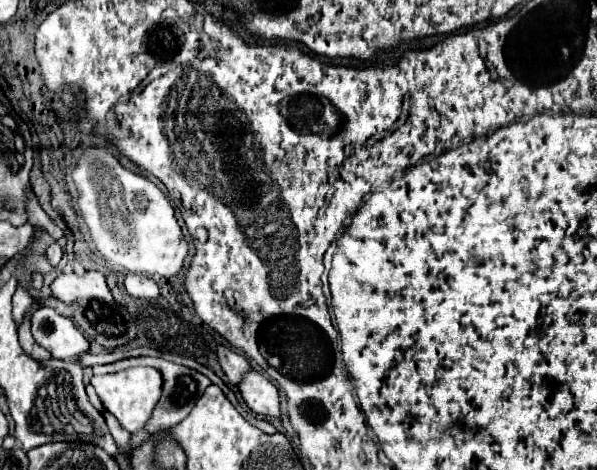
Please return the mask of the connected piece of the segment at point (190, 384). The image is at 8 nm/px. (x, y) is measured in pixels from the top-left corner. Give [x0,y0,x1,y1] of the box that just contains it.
[105,356,211,432]

